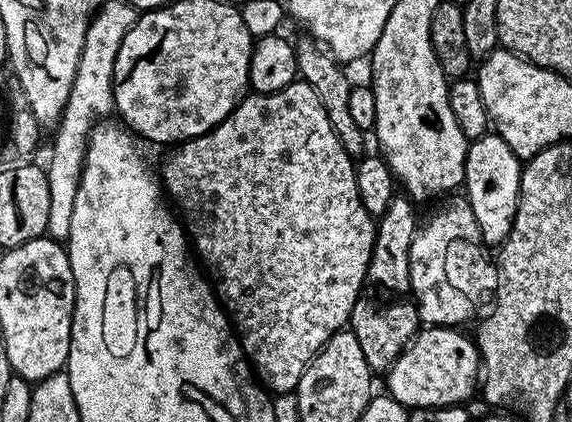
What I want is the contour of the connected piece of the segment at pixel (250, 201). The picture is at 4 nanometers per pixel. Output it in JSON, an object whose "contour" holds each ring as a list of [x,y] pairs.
{"contour":[[[300,79],[292,81],[287,87],[274,93],[253,93],[242,97],[229,112],[229,116],[222,119],[214,129],[208,129],[203,135],[182,141],[174,149],[177,150],[174,151],[173,158],[166,163],[165,170],[160,170],[159,173],[164,192],[168,196],[169,193],[173,196],[172,204],[176,206],[179,213],[179,208],[181,208],[183,228],[200,264],[204,266],[211,278],[217,300],[228,313],[230,322],[241,342],[241,349],[249,358],[250,366],[259,378],[260,384],[277,395],[293,393],[303,371],[316,353],[321,350],[323,343],[327,343],[331,335],[335,335],[348,326],[351,311],[358,297],[363,293],[361,284],[366,284],[369,275],[369,260],[375,243],[377,227],[374,214],[369,213],[367,207],[363,207],[361,202],[354,158],[349,156],[343,143],[339,143],[331,119],[327,119],[327,111],[323,111],[323,103],[319,103],[319,95],[315,95],[313,88]]]}

